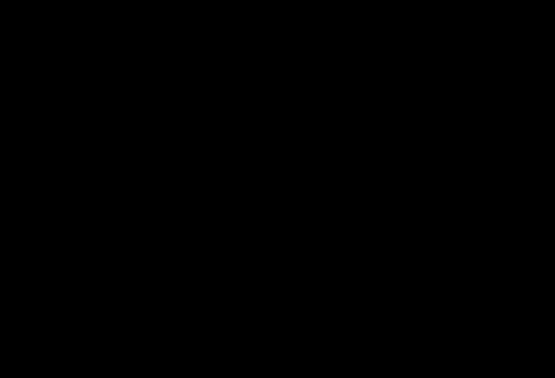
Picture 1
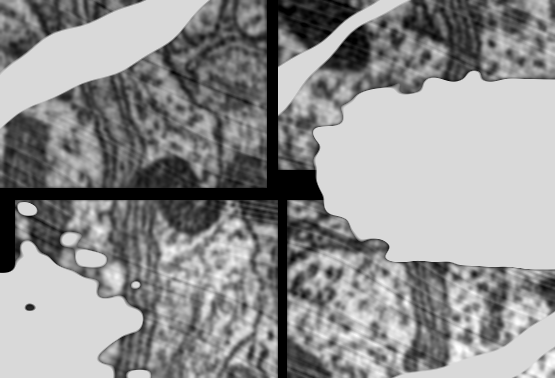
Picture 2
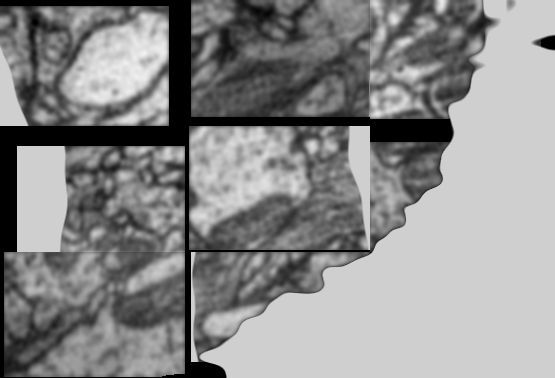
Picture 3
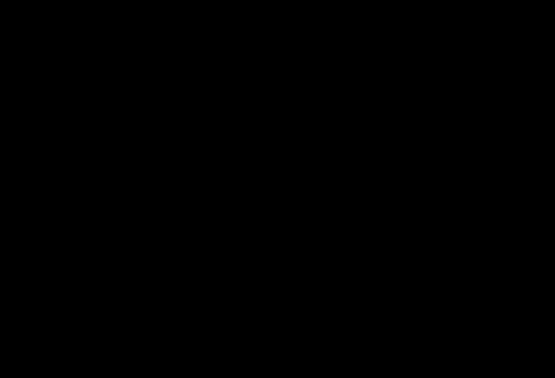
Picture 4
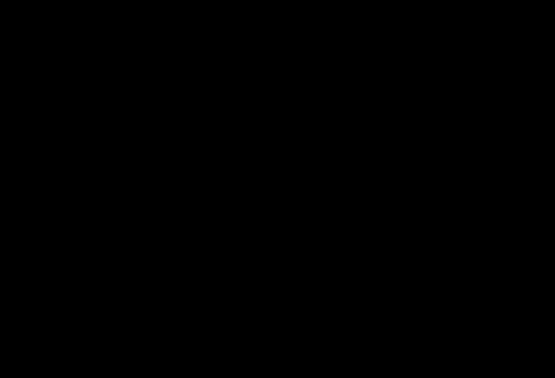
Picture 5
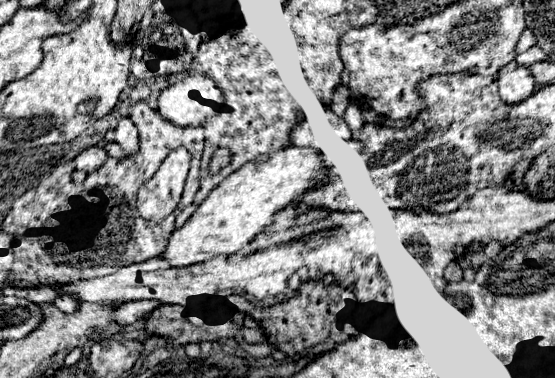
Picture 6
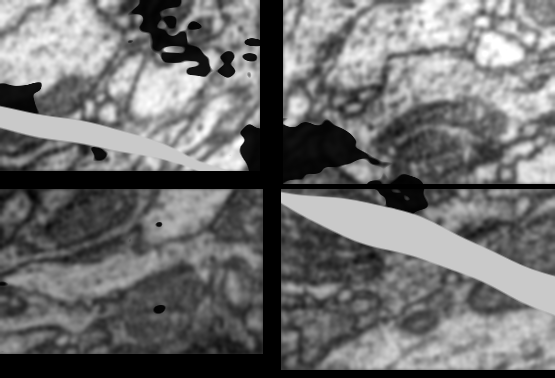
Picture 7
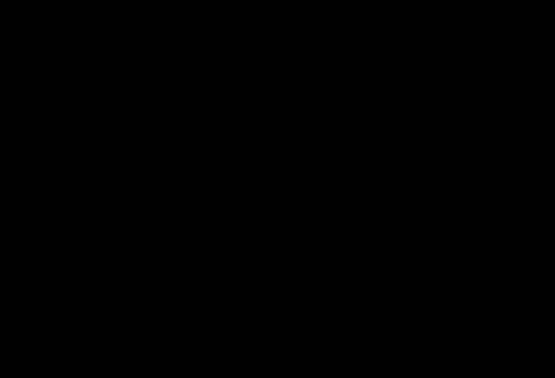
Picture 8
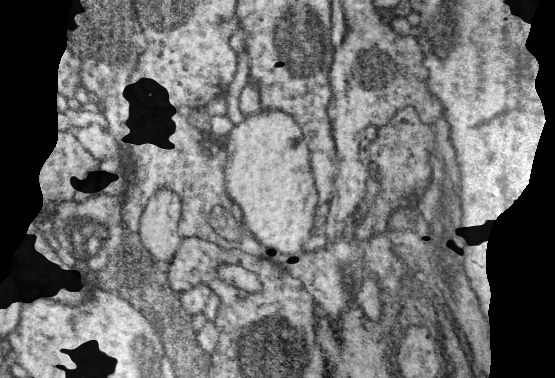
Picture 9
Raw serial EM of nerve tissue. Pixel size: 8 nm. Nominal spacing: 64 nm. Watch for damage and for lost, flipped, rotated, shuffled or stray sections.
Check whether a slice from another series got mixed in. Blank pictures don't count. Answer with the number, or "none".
2

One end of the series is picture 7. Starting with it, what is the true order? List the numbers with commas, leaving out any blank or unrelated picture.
7, 6, 9, 3

